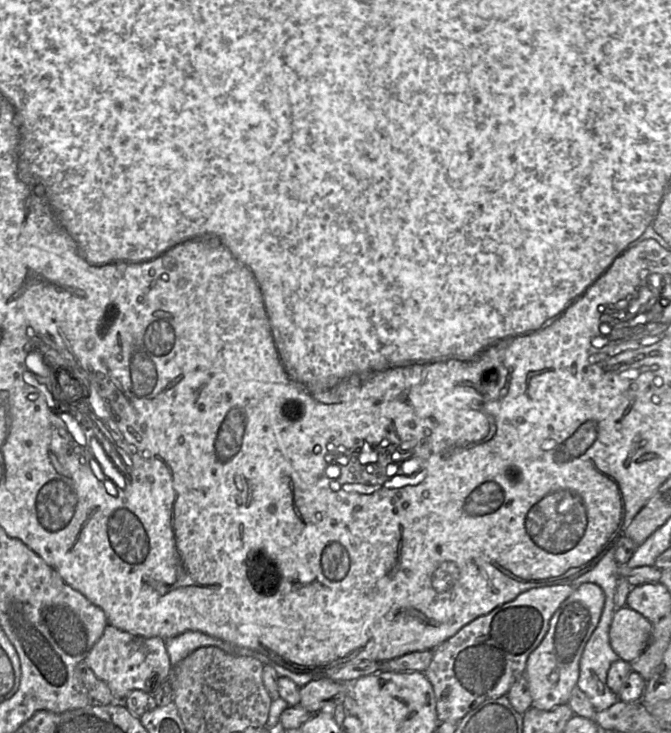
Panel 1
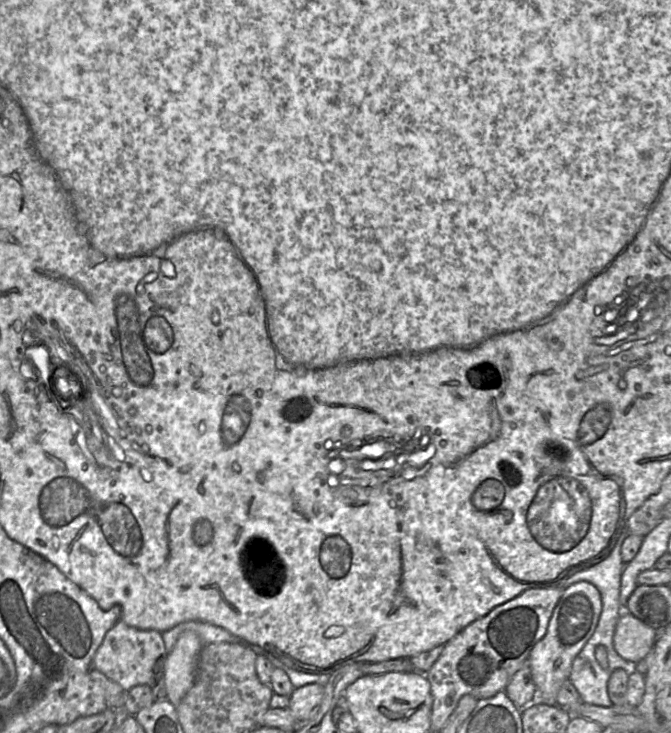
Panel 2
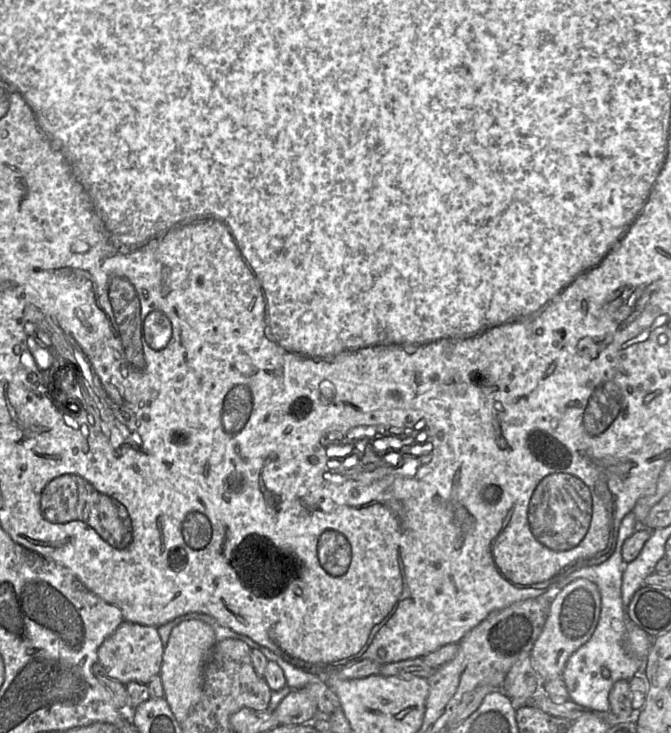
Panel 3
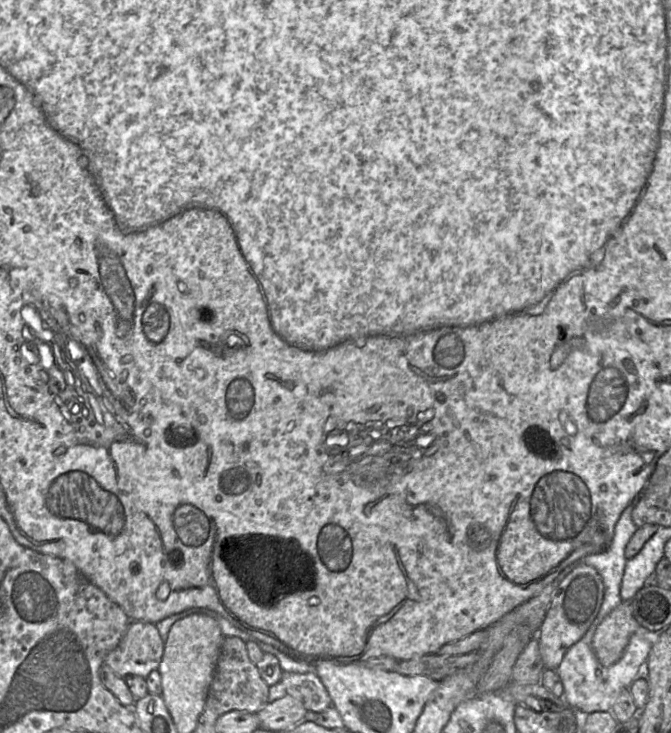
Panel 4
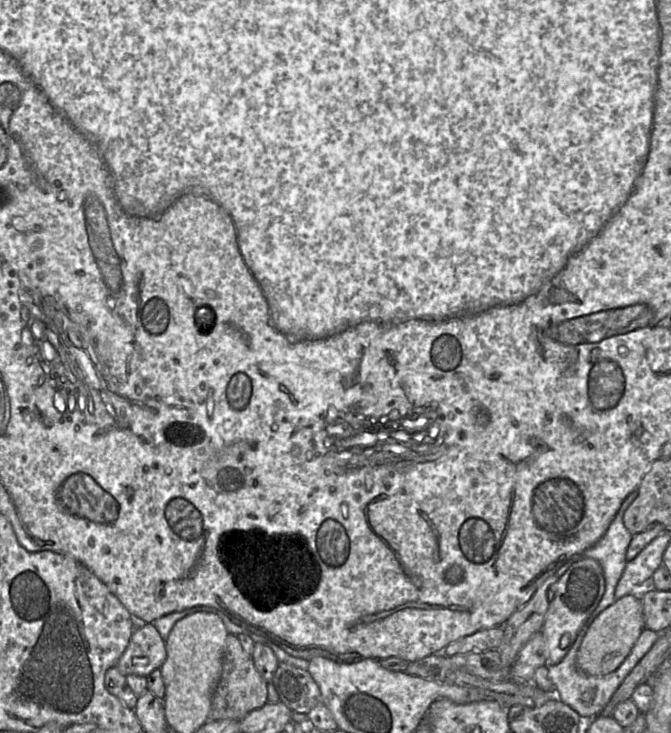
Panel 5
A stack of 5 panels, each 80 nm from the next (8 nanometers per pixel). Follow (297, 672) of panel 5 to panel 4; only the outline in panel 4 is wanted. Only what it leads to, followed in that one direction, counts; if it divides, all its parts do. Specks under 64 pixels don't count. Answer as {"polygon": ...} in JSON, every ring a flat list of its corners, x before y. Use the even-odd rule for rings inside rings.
{"polygon":[[283,672,280,683,284,685,287,695,300,701,307,712,320,713,332,706,329,693,314,672]]}

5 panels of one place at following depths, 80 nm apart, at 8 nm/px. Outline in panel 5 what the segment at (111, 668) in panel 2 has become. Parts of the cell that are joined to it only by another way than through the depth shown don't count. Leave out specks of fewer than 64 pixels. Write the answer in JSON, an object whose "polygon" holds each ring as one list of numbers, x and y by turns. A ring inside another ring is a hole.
{"polygon":[[152,623,138,624,115,667,124,676,133,674,147,677,160,669,165,660,165,642,157,629]]}

